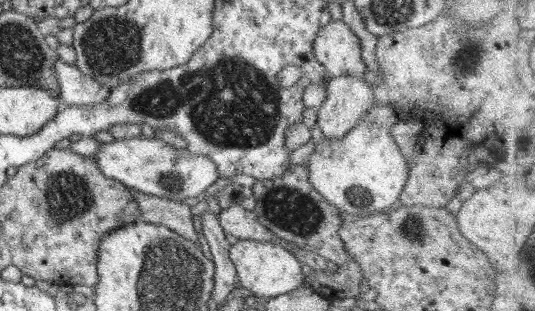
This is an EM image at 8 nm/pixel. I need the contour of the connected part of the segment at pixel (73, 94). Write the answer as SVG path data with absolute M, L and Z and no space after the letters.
M62 60L54 65L55 78L59 83L61 101L66 106L91 106L104 101L111 94L111 89L98 83L92 76L84 75L73 64Z

